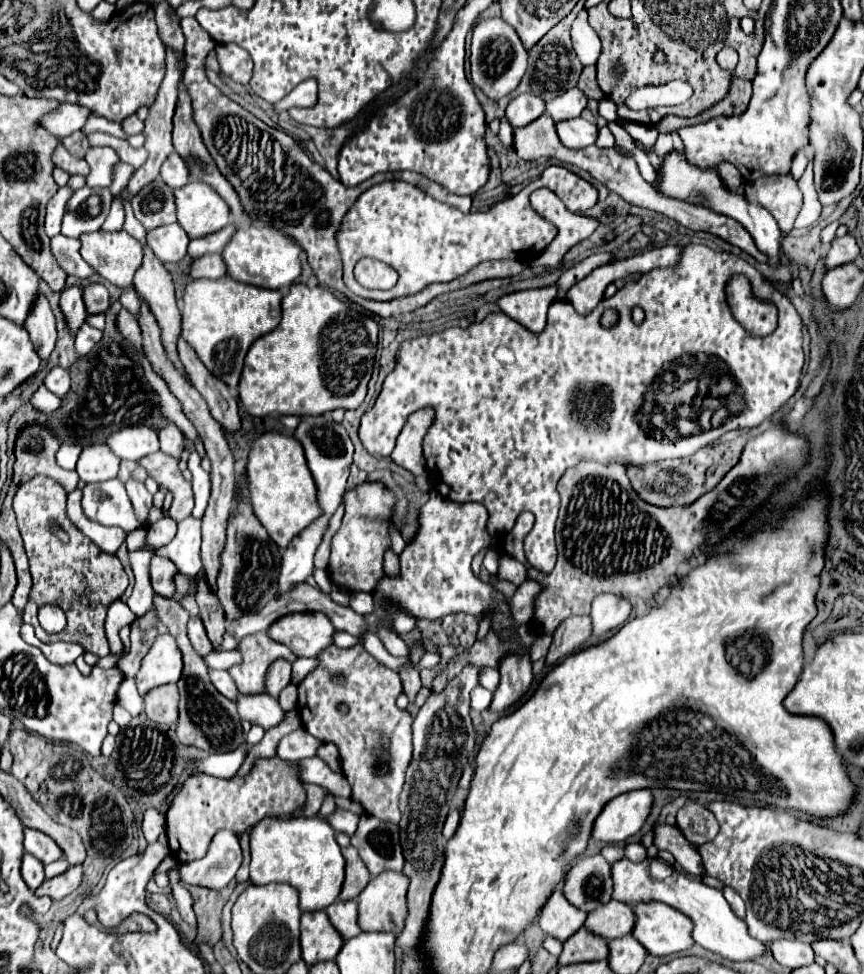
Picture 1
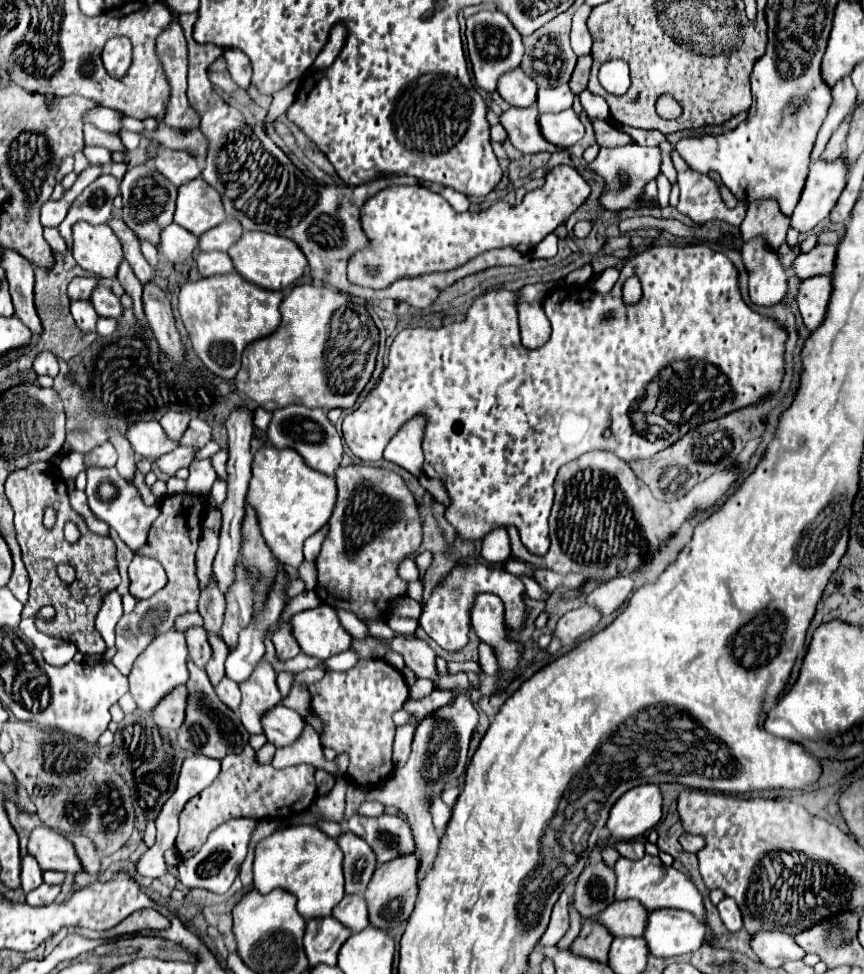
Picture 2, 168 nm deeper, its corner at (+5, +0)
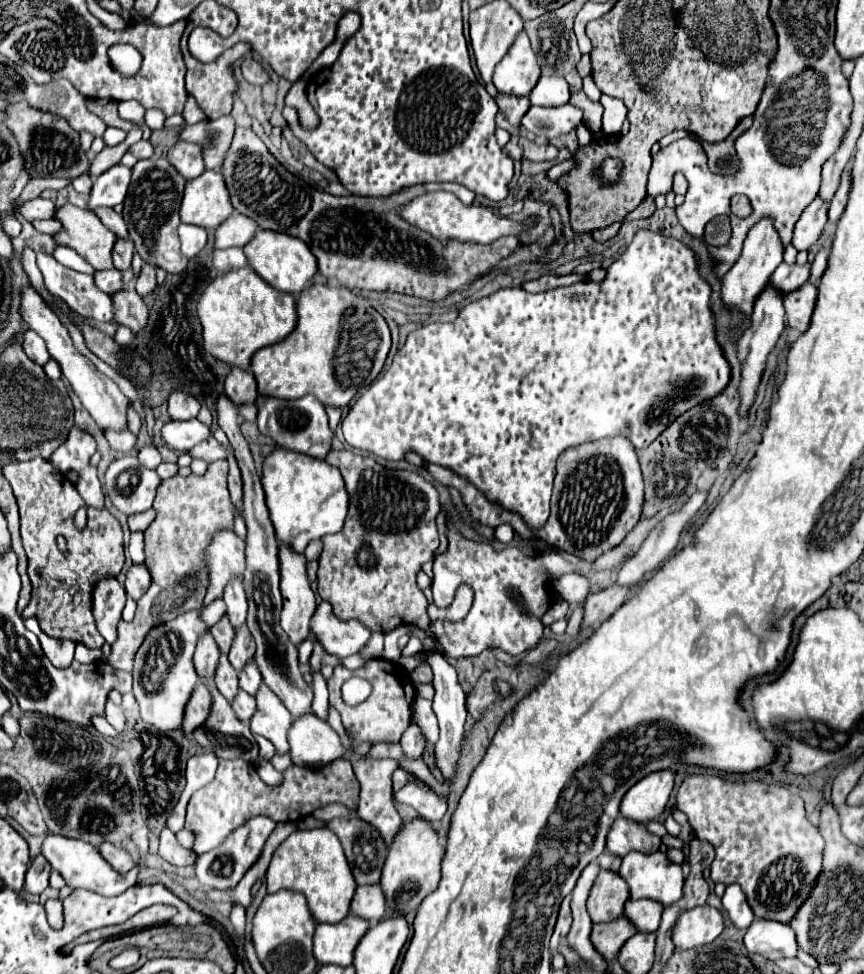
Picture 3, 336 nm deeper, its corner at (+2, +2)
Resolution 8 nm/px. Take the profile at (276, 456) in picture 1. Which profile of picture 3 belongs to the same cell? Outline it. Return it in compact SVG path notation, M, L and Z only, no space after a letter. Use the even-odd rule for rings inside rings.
M279 447L265 459L261 481L277 539L289 543L297 553L303 553L309 541L343 529L349 495L339 469L321 459Z

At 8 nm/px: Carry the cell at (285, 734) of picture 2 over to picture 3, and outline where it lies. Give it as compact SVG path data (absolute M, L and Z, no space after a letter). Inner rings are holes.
M315 715L295 719L289 731L289 745L291 761L299 767L313 769L323 769L323 765L343 759L349 753L349 747L341 743L339 735Z

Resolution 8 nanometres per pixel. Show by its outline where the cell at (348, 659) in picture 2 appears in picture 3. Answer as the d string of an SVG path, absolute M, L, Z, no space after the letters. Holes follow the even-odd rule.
M375 631L373 637L369 639L367 647L361 651L361 655L363 655L363 657L379 657L379 655L381 655L381 645L383 645L383 633Z

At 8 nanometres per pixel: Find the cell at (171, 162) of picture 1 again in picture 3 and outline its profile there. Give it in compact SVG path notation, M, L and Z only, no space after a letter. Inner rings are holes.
M179 141L175 147L169 151L169 161L171 165L189 181L199 177L205 171L203 163L203 147L197 143L189 141Z

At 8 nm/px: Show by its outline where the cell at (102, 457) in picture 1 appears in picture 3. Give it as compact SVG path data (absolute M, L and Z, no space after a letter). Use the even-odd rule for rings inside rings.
M123 427L121 431L107 431L105 433L105 437L107 437L107 441L109 441L109 445L115 449L115 451L121 451L121 453L129 453L129 451L133 451L133 447L135 447L135 443L137 443L137 435L133 435L131 431L129 431L129 427Z

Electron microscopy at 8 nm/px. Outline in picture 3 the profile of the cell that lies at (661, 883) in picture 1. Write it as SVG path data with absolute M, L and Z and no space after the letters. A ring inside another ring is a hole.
M631 851L631 853L627 853L623 857L619 875L627 881L629 891L631 891L631 899L653 899L653 901L659 901L667 907L683 897L685 877L683 877L681 865L671 863L663 851L655 851L655 853Z

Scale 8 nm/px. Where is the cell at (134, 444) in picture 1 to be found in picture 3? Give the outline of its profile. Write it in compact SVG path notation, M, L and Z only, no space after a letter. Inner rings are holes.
M191 419L191 421L171 421L163 425L161 433L167 447L171 447L177 453L183 453L195 447L197 443L205 441L211 435L211 429L197 419Z

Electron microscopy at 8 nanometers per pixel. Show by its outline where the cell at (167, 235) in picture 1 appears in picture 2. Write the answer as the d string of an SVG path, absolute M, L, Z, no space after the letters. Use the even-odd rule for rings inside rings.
M172 223L172 225L164 227L164 231L160 233L158 253L170 263L180 263L192 255L192 251L196 249L196 241L198 241L196 235L192 235L184 227Z

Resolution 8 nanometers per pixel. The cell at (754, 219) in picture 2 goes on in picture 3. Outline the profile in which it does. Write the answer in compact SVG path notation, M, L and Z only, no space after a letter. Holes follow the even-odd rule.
M765 217L765 219L761 219L747 233L747 239L745 239L743 251L741 251L741 257L737 259L737 263L721 279L721 301L725 303L725 307L739 309L743 315L749 317L751 311L753 311L755 299L765 289L765 285L769 283L771 273L779 267L781 261L783 261L783 247L779 243L779 235L775 233L775 227L773 227L771 219Z

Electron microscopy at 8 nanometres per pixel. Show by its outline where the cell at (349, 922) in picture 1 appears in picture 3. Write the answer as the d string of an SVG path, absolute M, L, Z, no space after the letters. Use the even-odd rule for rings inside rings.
M381 885L357 887L355 897L351 901L351 913L371 923L381 921L385 915L385 895L383 895Z

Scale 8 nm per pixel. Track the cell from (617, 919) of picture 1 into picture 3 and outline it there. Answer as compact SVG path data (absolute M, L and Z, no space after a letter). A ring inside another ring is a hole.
M629 899L625 903L625 917L639 929L645 933L657 931L659 929L659 921L661 921L661 913L663 913L663 905L659 905L657 901L633 901Z

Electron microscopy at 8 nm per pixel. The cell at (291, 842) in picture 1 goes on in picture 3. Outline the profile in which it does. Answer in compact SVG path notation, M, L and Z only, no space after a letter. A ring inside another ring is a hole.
M327 827L305 829L291 833L273 853L267 869L267 891L277 893L281 889L299 891L307 897L309 909L319 923L339 923L349 915L349 903L355 893L355 877L343 855L343 847L335 833Z

